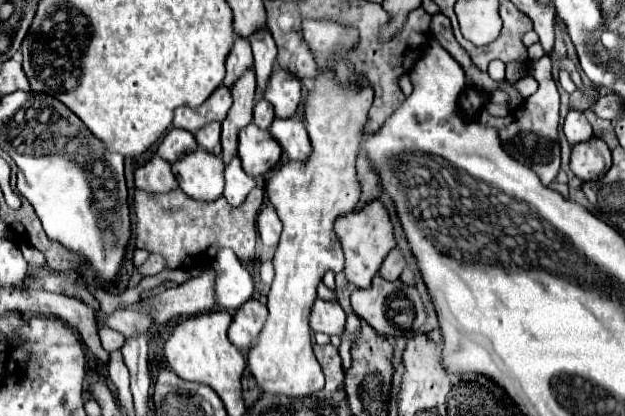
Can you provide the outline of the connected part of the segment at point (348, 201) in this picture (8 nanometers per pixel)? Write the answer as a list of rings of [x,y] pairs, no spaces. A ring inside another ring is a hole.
[[[326,68],[318,74],[312,84],[306,102],[306,130],[312,142],[312,156],[308,162],[286,162],[278,170],[270,172],[268,182],[268,198],[276,208],[278,218],[282,220],[282,236],[274,254],[274,282],[268,292],[268,320],[256,338],[254,346],[248,354],[248,368],[256,378],[260,390],[272,394],[286,394],[292,398],[302,398],[316,394],[324,386],[324,374],[312,352],[312,328],[310,328],[310,312],[316,300],[316,288],[322,282],[328,270],[342,272],[344,270],[344,254],[342,246],[334,234],[334,220],[342,214],[350,214],[360,198],[360,186],[356,180],[356,152],[358,152],[358,136],[368,120],[368,110],[372,106],[374,92],[370,88],[364,90],[344,90],[334,82],[334,74]]]

